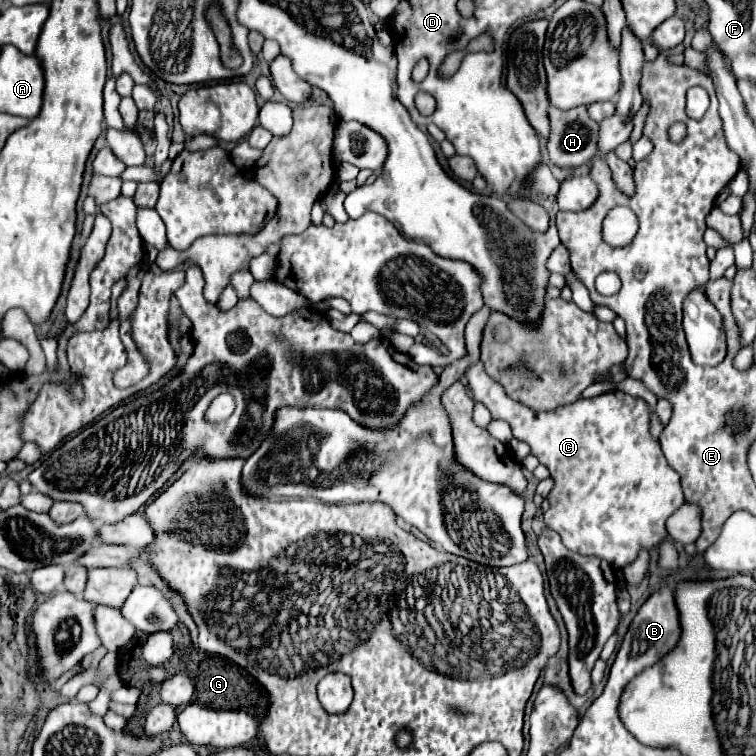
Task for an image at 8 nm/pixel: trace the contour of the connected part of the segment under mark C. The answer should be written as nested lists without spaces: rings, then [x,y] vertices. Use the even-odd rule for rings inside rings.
[[[481,363],[473,365],[465,377],[469,381],[473,399],[483,403],[491,411],[493,419],[507,421],[513,429],[513,437],[525,441],[531,447],[531,453],[549,469],[551,477],[555,479],[555,487],[547,497],[551,507],[545,513],[545,525],[561,533],[565,547],[581,555],[601,557],[619,569],[633,563],[641,549],[651,551],[667,537],[665,521],[683,505],[683,491],[679,485],[679,475],[667,465],[659,441],[649,431],[653,409],[651,405],[645,405],[641,397],[609,391],[591,399],[577,399],[575,403],[565,407],[561,405],[561,409],[545,413],[509,399],[501,385],[485,373]],[[583,533],[589,537],[589,541],[579,541]]]

